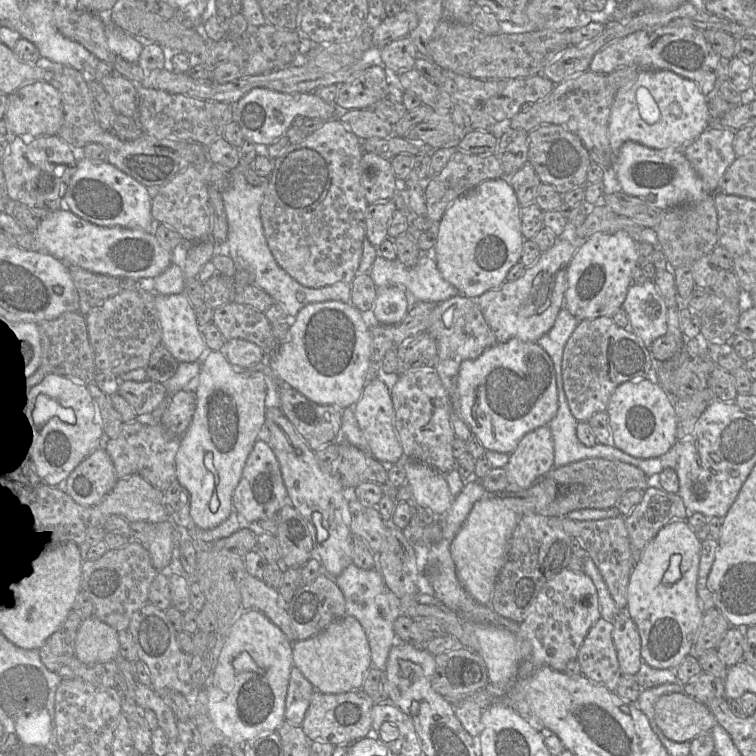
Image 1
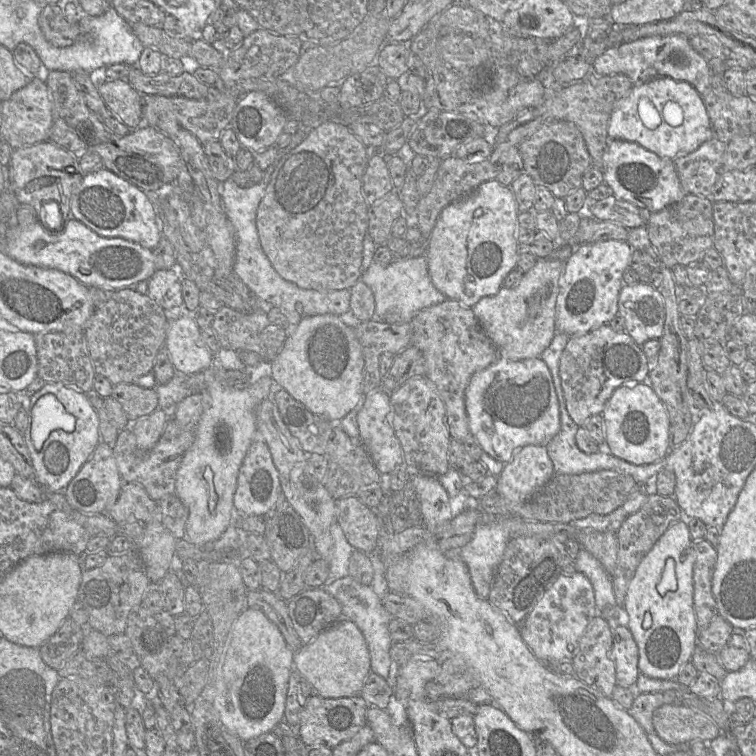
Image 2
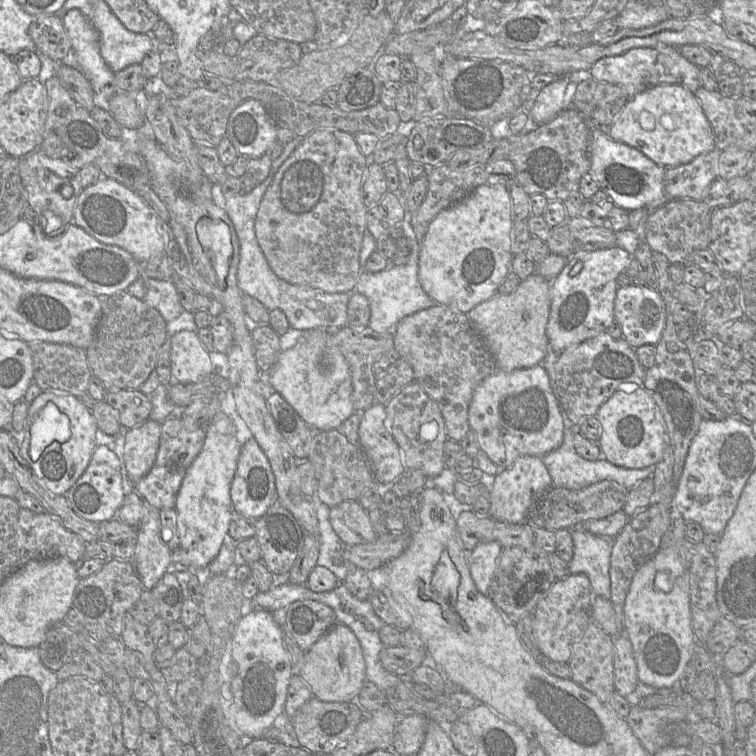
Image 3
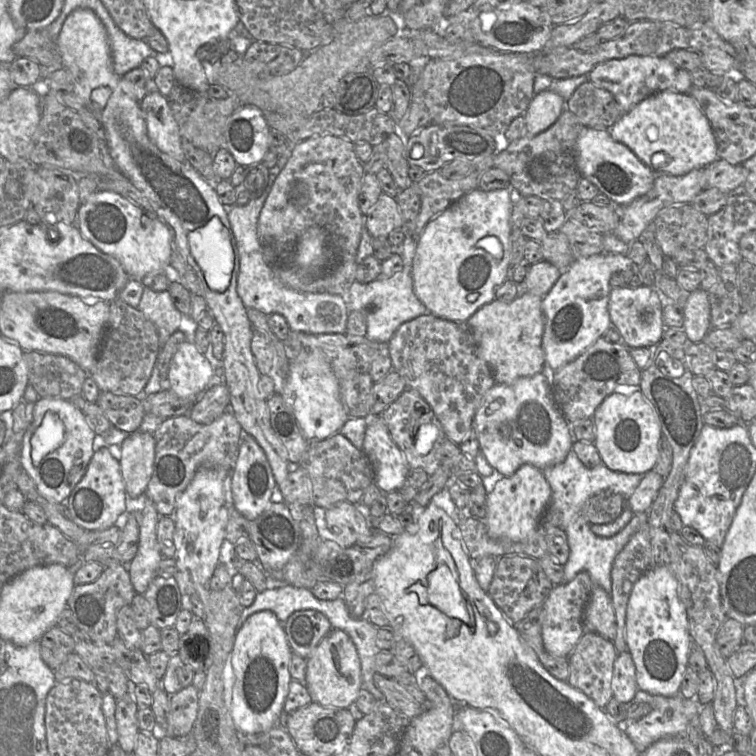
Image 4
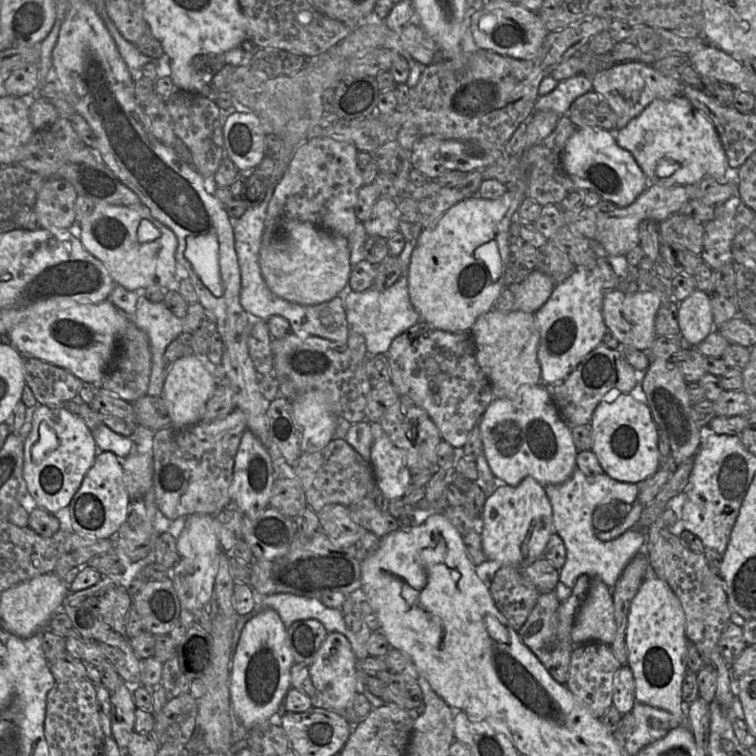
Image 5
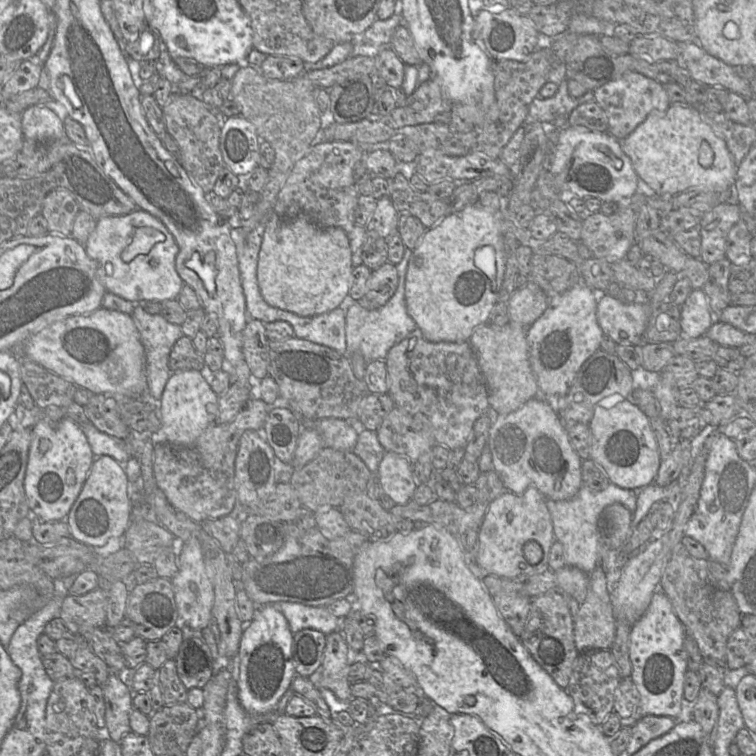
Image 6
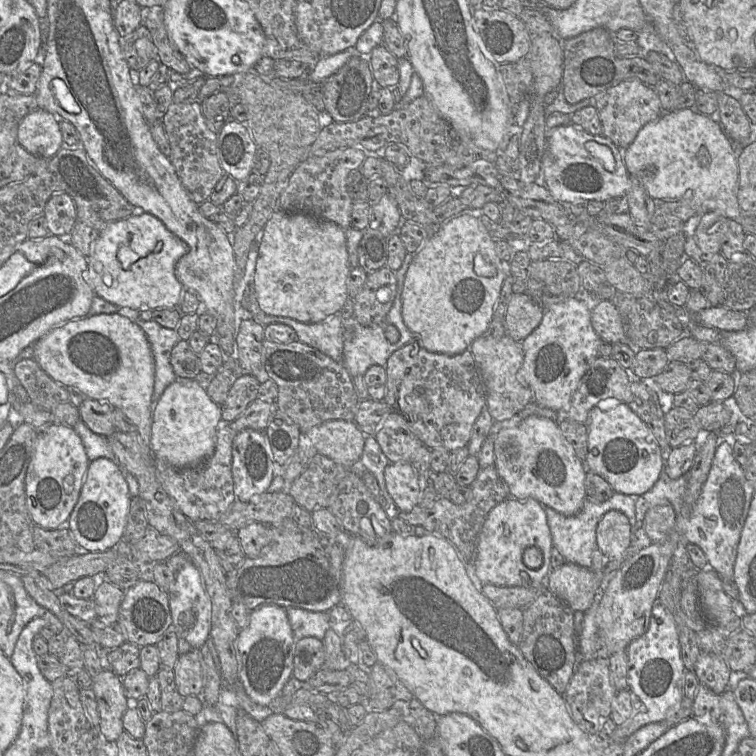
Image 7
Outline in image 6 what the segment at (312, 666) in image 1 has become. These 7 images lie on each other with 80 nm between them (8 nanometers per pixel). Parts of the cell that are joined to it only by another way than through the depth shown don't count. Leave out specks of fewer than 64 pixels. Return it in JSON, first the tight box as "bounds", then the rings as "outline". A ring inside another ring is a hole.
{"bounds":[320,632,352,699],"outline":[[[341,632],[326,635],[323,661],[320,667],[320,687],[331,690],[339,699],[352,699],[348,681],[348,645]]]}

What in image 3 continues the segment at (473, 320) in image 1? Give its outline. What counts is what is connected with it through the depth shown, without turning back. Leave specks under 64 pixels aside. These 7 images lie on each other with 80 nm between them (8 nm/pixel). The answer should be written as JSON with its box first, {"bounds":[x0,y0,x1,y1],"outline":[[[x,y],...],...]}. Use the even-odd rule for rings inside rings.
{"bounds":[393,304,498,442],"outline":[[[435,304],[403,318],[395,326],[393,337],[394,354],[410,363],[414,370],[414,381],[438,404],[448,438],[460,442],[470,430],[468,410],[474,390],[482,380],[498,370],[496,362],[471,325],[467,314],[442,304]]]}

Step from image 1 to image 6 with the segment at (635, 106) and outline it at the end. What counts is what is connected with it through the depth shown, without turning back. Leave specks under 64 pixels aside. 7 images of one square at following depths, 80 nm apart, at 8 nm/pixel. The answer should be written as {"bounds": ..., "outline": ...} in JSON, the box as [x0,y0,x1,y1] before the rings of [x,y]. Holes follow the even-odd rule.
{"bounds":[619,104,737,202],"outline":[[[670,104],[663,115],[649,115],[630,135],[619,141],[638,177],[659,196],[674,196],[689,188],[706,188],[720,194],[721,202],[725,202],[735,184],[737,164],[725,140],[702,119],[696,107],[689,104]]]}

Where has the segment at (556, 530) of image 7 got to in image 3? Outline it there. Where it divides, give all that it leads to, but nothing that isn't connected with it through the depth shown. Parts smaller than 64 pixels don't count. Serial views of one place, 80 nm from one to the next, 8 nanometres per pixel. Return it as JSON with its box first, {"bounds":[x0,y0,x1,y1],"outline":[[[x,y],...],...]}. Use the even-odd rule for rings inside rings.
{"bounds":[542,408,654,599],"outline":[[[563,408],[560,409],[560,413],[564,423],[563,442],[560,447],[542,457],[542,460],[551,476],[553,486],[576,490],[602,480],[613,480],[625,486],[629,490],[632,490],[643,479],[650,477],[650,472],[654,469],[649,469],[649,467],[630,469],[616,466],[604,459],[602,457],[602,453],[600,458],[594,461],[581,457],[575,451],[573,443],[576,426],[570,421]],[[575,524],[568,530],[574,545],[574,554],[568,563],[570,574],[585,574],[593,595],[610,599],[610,558],[615,537],[595,535],[581,524]]]}

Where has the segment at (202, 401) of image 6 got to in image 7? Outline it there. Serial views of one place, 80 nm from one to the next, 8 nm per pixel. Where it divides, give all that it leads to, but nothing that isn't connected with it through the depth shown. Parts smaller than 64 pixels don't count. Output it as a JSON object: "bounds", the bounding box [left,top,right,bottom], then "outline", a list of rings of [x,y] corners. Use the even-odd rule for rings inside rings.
{"bounds":[151,379,222,468],"outline":[[[177,379],[153,402],[151,451],[155,459],[175,468],[195,467],[209,458],[216,445],[217,430],[222,421],[221,406],[208,395],[197,379]]]}

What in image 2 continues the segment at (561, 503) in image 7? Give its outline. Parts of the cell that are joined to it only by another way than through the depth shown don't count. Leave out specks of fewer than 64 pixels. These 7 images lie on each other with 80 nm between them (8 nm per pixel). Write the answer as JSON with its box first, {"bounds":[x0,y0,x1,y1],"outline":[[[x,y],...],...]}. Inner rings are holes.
{"bounds":[465,357,560,464],"outline":[[[541,357],[511,361],[498,358],[476,372],[465,391],[468,426],[480,447],[507,464],[527,445],[546,445],[560,430],[558,398],[549,368]]]}

